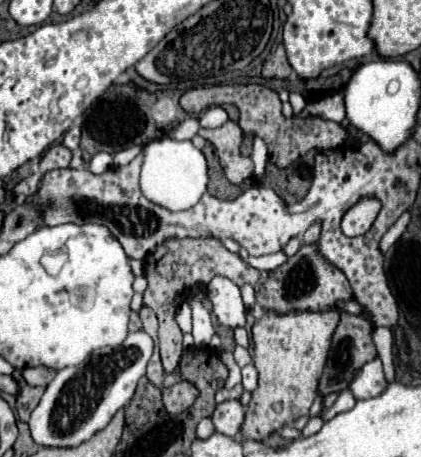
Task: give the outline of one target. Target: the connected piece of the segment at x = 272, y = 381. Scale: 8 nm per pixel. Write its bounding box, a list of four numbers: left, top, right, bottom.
[241,307,339,441]

